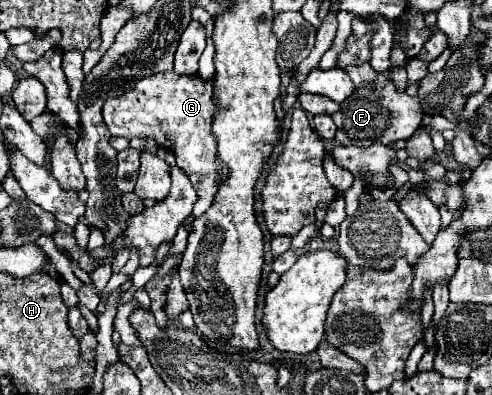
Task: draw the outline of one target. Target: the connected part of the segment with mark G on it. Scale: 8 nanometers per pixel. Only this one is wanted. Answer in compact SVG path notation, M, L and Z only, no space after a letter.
M161 72L153 78L143 78L137 88L129 88L123 96L109 98L103 104L103 120L113 136L121 138L153 138L157 146L175 154L177 166L187 174L193 188L199 194L193 216L199 218L209 210L219 184L227 180L227 166L217 158L215 136L211 132L211 120L215 116L213 80L195 76L179 76L175 72Z

